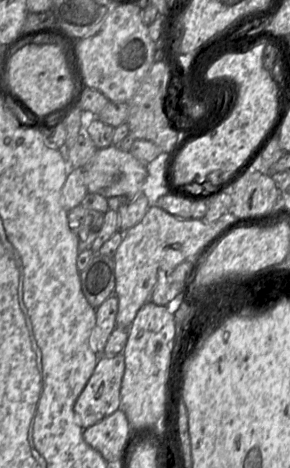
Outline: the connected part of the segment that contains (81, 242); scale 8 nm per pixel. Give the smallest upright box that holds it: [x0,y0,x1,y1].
[68,204,104,252]

